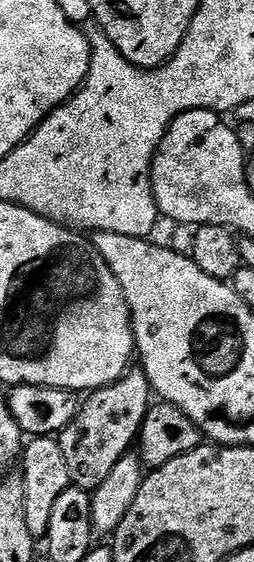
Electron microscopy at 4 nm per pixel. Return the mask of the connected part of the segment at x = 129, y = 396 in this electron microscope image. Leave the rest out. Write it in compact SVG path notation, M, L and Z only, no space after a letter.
M129 370L121 380L93 388L83 397L75 418L58 436L62 454L66 454L72 487L91 494L98 486L102 486L103 480L114 471L115 464L127 452L133 451L142 422L153 403L152 384L142 370Z

